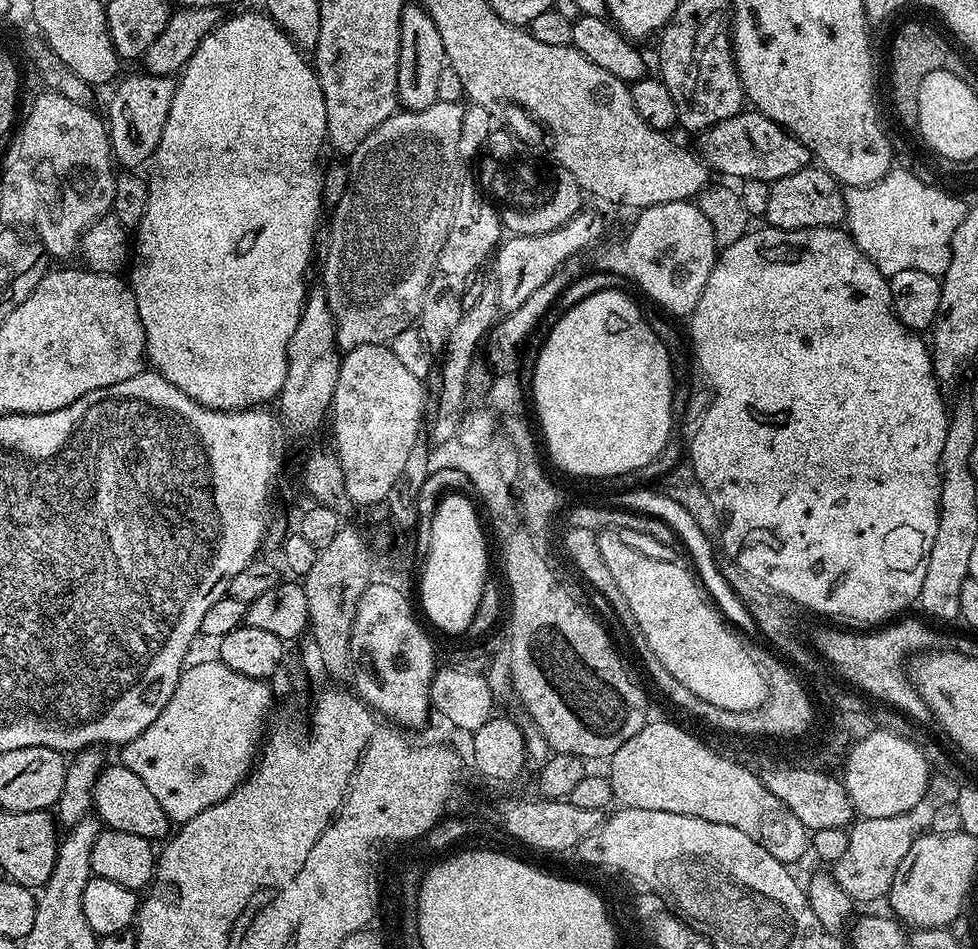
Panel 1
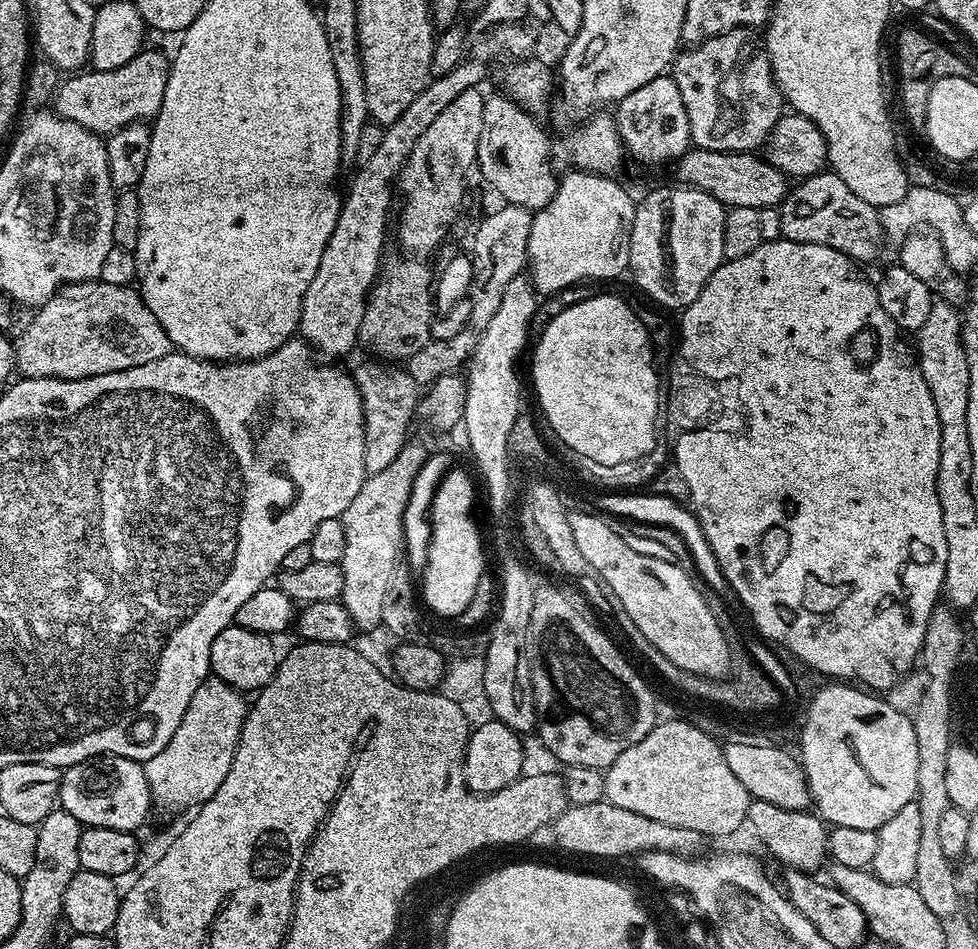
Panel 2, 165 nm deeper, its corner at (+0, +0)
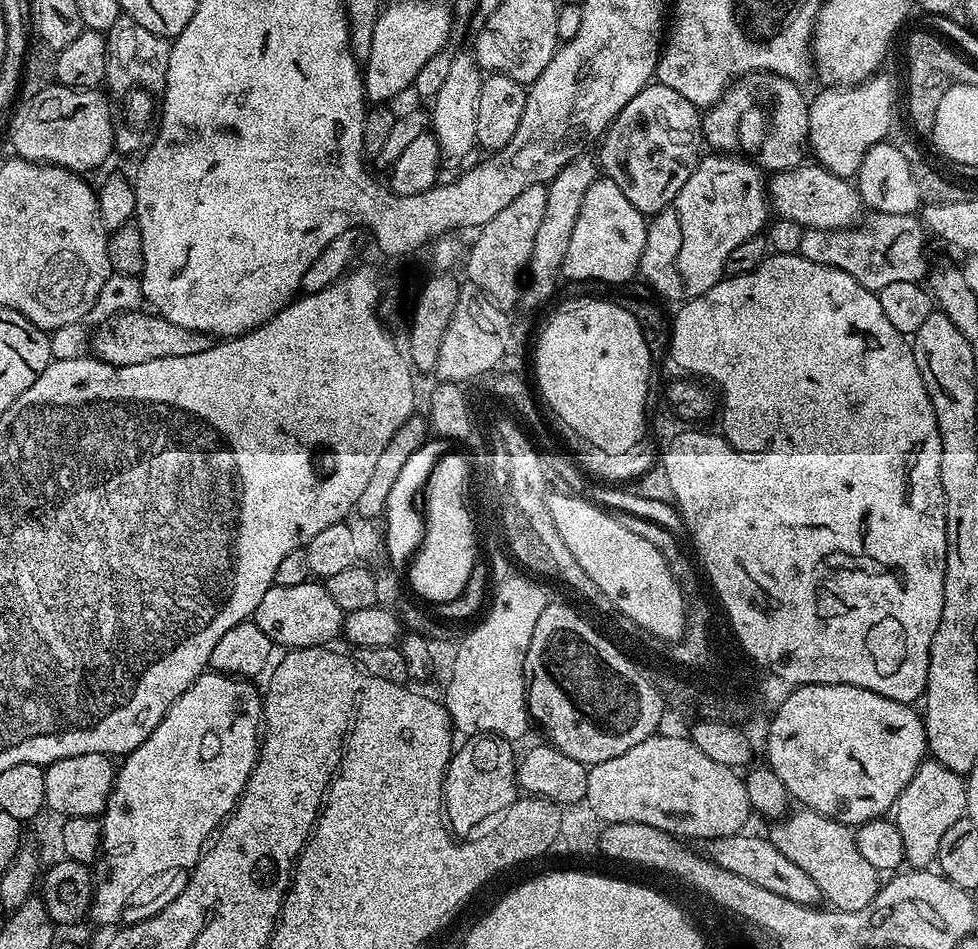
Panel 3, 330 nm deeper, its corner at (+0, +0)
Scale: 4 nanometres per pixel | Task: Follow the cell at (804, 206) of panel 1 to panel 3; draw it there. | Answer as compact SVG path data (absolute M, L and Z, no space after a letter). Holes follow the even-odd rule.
M869 211L863 222L845 228L809 228L802 234L799 255L822 266L834 266L866 290L879 294L894 282L921 283L929 275L928 240L919 215Z

